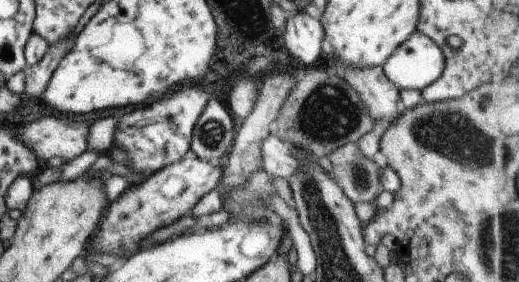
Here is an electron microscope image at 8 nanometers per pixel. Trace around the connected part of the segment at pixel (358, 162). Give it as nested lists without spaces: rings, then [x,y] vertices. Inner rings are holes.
[[[356,142],[339,146],[324,161],[330,164],[330,175],[351,202],[373,202],[382,190],[381,167],[361,154]]]

